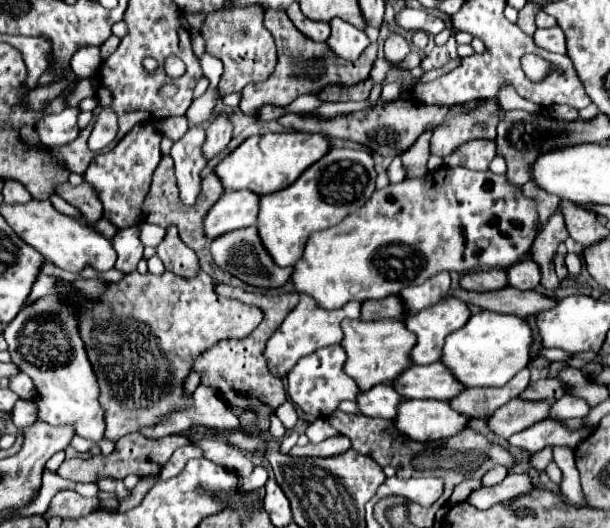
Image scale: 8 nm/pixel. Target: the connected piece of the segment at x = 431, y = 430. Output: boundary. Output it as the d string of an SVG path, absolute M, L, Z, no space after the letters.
M403 399L387 431L413 441L437 441L457 435L465 429L467 421L469 419L453 411L447 401Z

